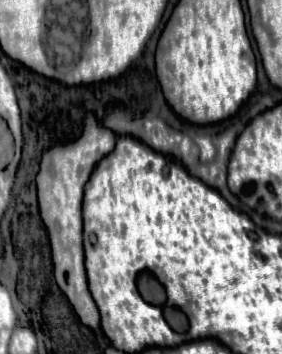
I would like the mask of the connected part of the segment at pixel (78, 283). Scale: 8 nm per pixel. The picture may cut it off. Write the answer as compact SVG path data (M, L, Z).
M90 115L84 121L86 129L82 137L70 145L56 145L48 149L42 155L40 171L36 177L38 185L38 201L40 201L40 217L48 229L50 235L50 247L52 247L52 261L54 261L54 277L62 293L72 303L76 315L80 321L90 327L92 331L102 335L100 327L100 313L98 307L90 295L88 279L86 279L86 267L84 267L84 247L82 247L82 197L84 187L96 169L98 161L110 155L110 151L116 145L116 135L96 123L96 119Z

